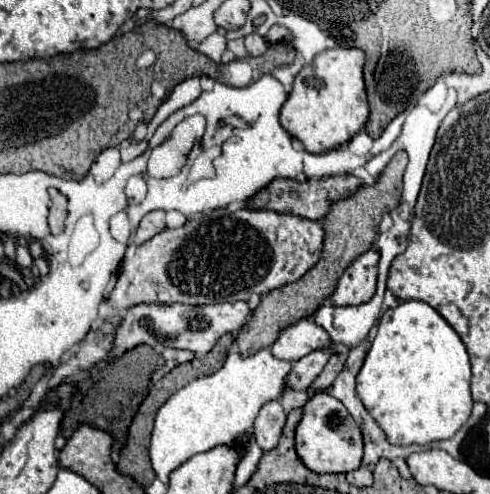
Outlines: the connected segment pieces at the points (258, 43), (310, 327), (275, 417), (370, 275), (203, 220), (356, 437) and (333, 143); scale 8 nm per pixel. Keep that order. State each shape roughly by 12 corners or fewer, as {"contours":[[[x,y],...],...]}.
{"contours":[[[248,34],[246,50],[260,56],[268,42],[260,34]],[[304,318],[270,346],[280,360],[300,360],[330,350],[332,338]],[[272,400],[260,408],[254,438],[264,452],[278,444],[286,414]],[[378,250],[342,274],[332,304],[368,302],[376,290]],[[218,208],[122,262],[108,300],[218,304],[318,262],[318,220]],[[342,402],[304,406],[296,452],[314,472],[362,462],[362,432]],[[320,52],[294,80],[282,126],[310,154],[368,120],[364,52]]]}

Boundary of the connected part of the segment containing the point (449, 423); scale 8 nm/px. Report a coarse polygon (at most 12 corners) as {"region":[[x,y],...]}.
{"region":[[430,304],[384,312],[356,384],[394,446],[468,420],[464,342]]}

